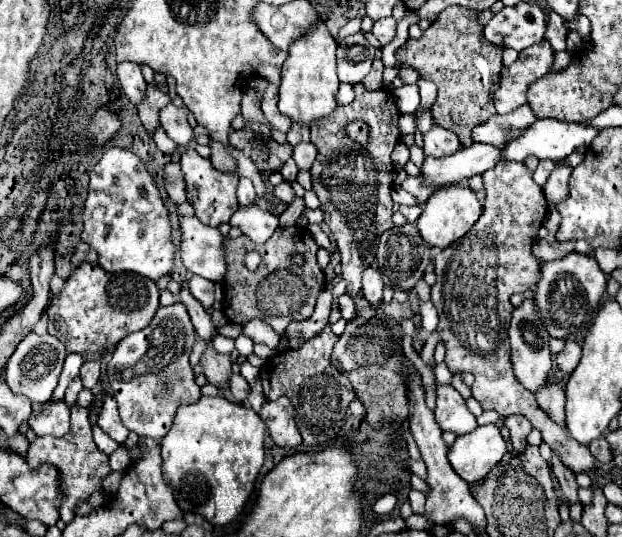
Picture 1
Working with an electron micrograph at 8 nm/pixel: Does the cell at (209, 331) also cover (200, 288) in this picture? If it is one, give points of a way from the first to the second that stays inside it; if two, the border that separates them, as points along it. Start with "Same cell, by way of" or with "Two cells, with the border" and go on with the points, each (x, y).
Two cells, with the border (187, 283), (189, 290), (191, 291), (191, 294), (208, 310)

